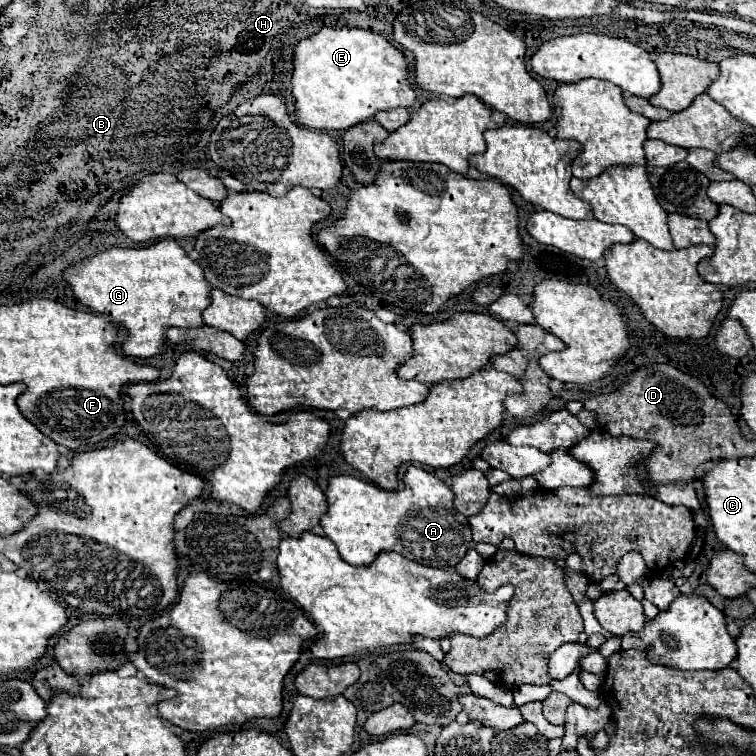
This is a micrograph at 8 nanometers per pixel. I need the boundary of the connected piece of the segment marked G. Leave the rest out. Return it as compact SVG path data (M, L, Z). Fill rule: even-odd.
M164 240L156 242L148 248L112 248L98 256L92 256L84 262L74 264L64 278L72 284L76 298L96 310L98 314L104 314L108 320L112 320L118 326L124 326L128 330L128 340L124 342L122 350L126 356L134 358L152 358L156 354L164 352L166 344L166 330L172 326L178 328L200 328L204 326L202 310L210 306L210 284L204 278L204 270L188 258L188 254L174 242Z

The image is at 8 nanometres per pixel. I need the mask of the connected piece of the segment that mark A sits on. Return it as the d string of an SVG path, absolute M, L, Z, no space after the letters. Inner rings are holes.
M408 466L400 490L392 490L392 492L382 490L354 476L334 476L330 478L326 498L328 498L328 514L322 518L320 524L326 536L336 544L342 558L352 566L368 566L376 560L380 552L388 550L388 552L398 552L404 558L410 558L424 566L454 568L474 544L468 518L460 514L454 506L454 498L456 498L454 492L440 478L416 466Z

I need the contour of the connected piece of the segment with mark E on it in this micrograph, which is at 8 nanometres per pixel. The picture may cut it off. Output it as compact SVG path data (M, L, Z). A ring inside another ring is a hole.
M322 28L318 34L304 38L296 50L294 50L294 74L292 74L292 96L296 98L296 122L300 126L306 128L314 128L314 130L348 130L360 122L368 122L372 120L380 110L392 110L392 108L410 108L416 102L416 92L412 88L410 78L410 66L406 62L406 56L402 50L398 50L396 46L392 46L384 36L374 34L370 30L362 30L362 28Z

